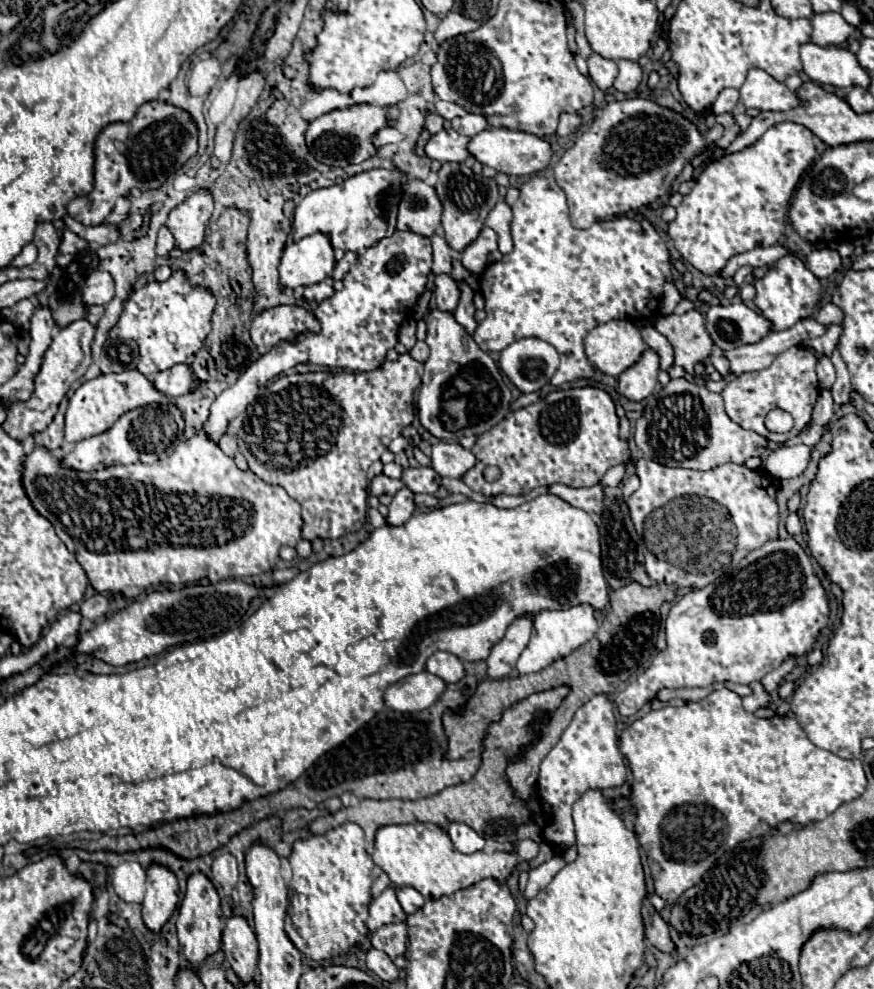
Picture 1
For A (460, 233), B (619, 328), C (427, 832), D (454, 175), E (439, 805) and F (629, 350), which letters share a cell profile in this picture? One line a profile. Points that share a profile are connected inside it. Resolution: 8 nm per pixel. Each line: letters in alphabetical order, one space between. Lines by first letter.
A D
B F
C
E

